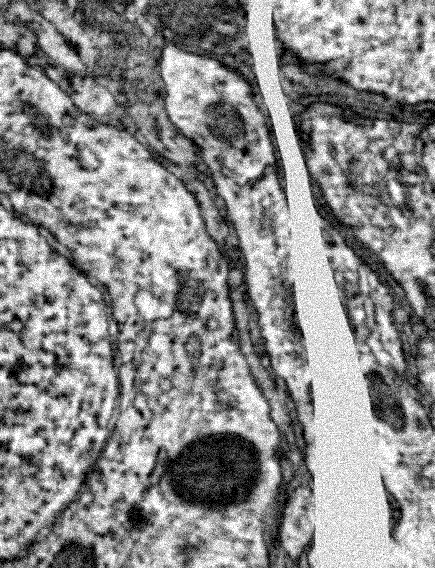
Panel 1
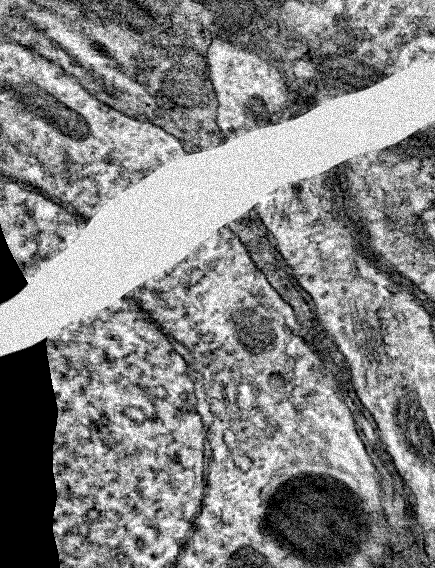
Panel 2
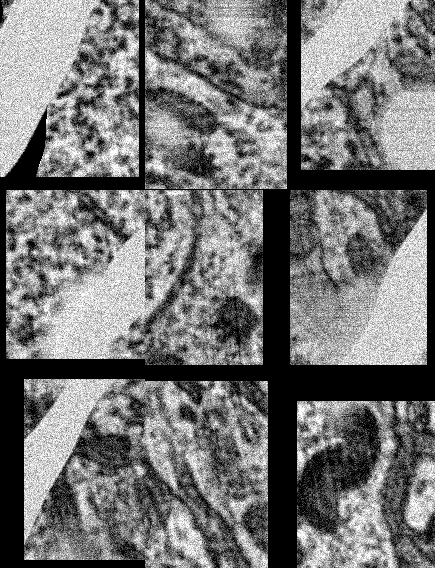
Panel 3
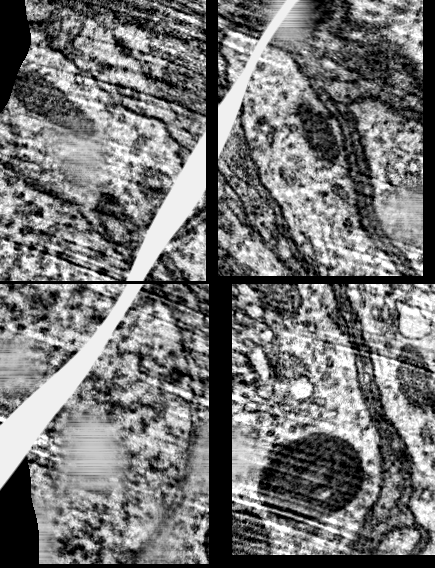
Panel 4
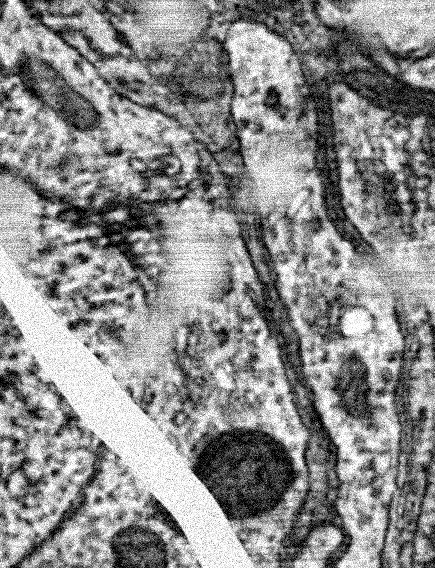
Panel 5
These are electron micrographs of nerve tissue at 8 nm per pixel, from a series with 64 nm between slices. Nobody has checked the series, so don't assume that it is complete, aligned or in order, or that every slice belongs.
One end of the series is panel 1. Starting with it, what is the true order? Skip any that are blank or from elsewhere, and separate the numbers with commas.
1, 3, 2, 5, 4

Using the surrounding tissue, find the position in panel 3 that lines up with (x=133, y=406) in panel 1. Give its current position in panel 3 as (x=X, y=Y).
(x=214, y=210)

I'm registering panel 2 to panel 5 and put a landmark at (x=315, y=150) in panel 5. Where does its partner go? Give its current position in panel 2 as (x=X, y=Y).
(x=339, y=199)

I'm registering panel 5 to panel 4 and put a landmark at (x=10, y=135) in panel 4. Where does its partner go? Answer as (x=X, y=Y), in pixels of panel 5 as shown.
(x=3, y=120)

